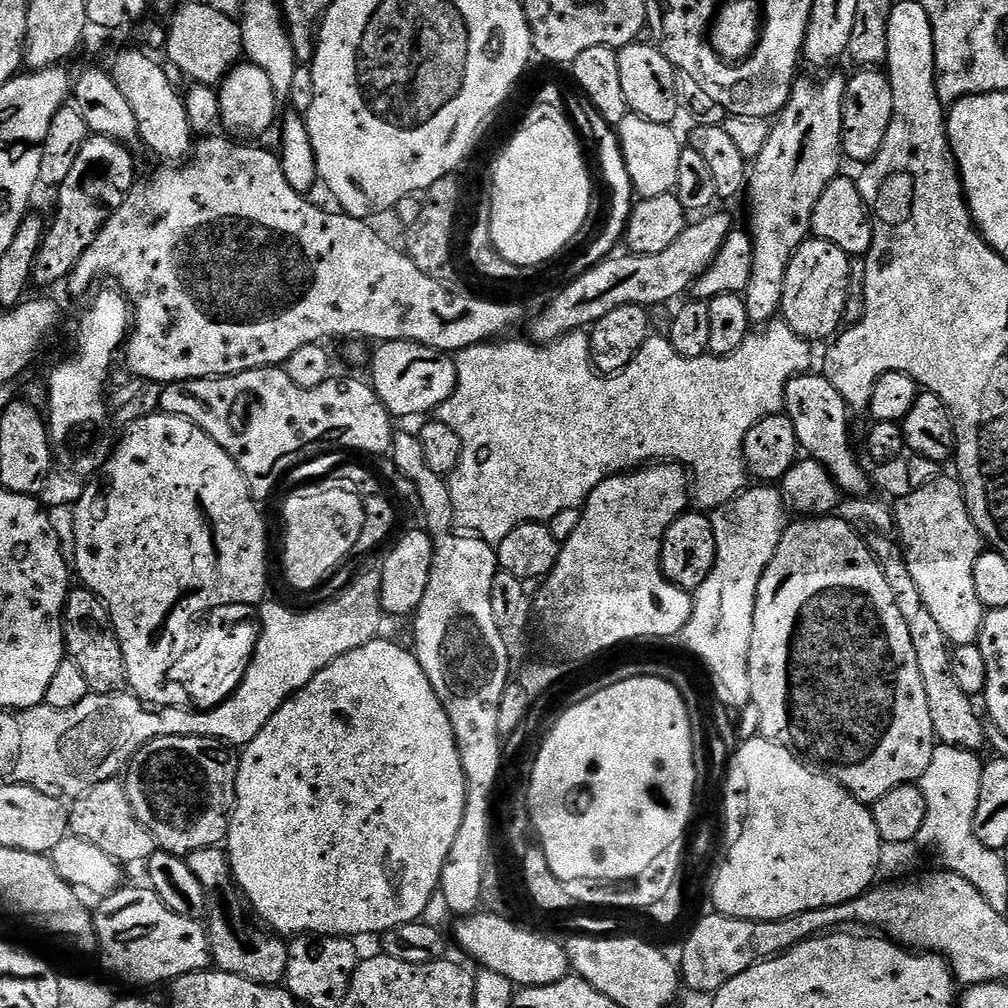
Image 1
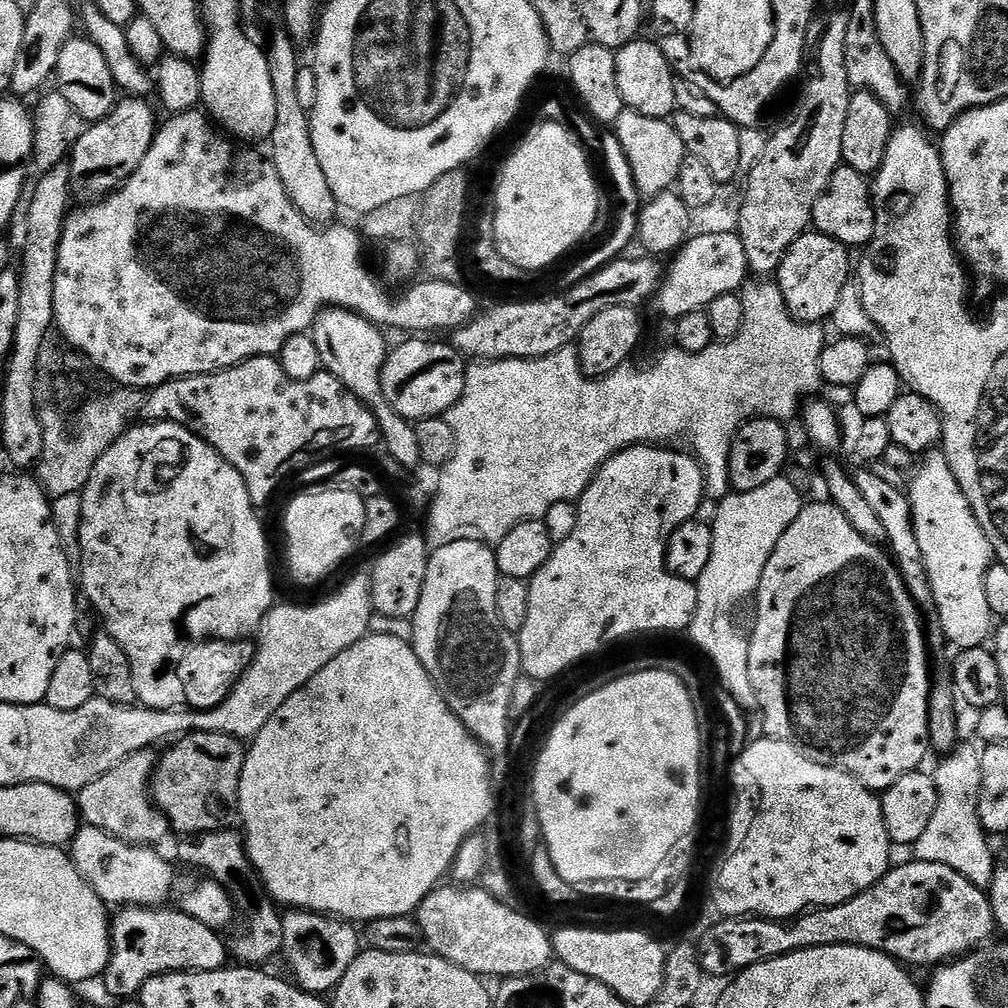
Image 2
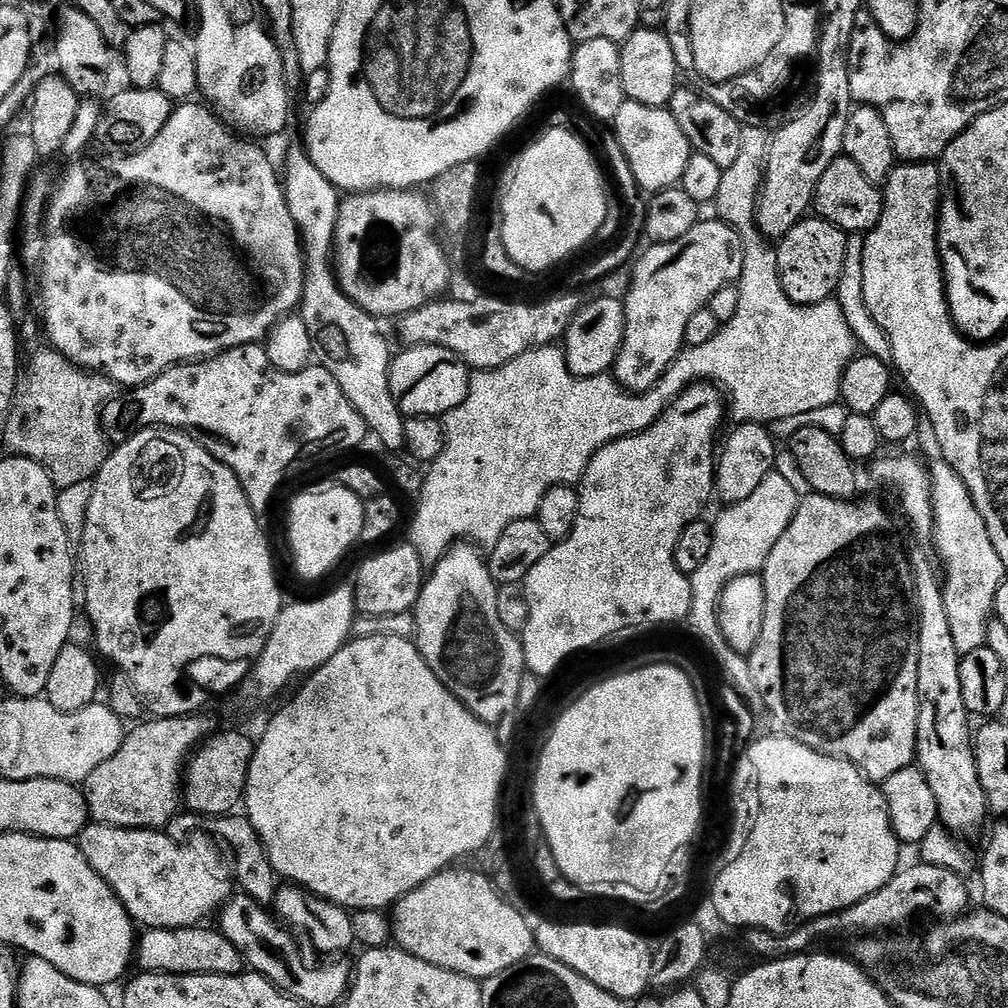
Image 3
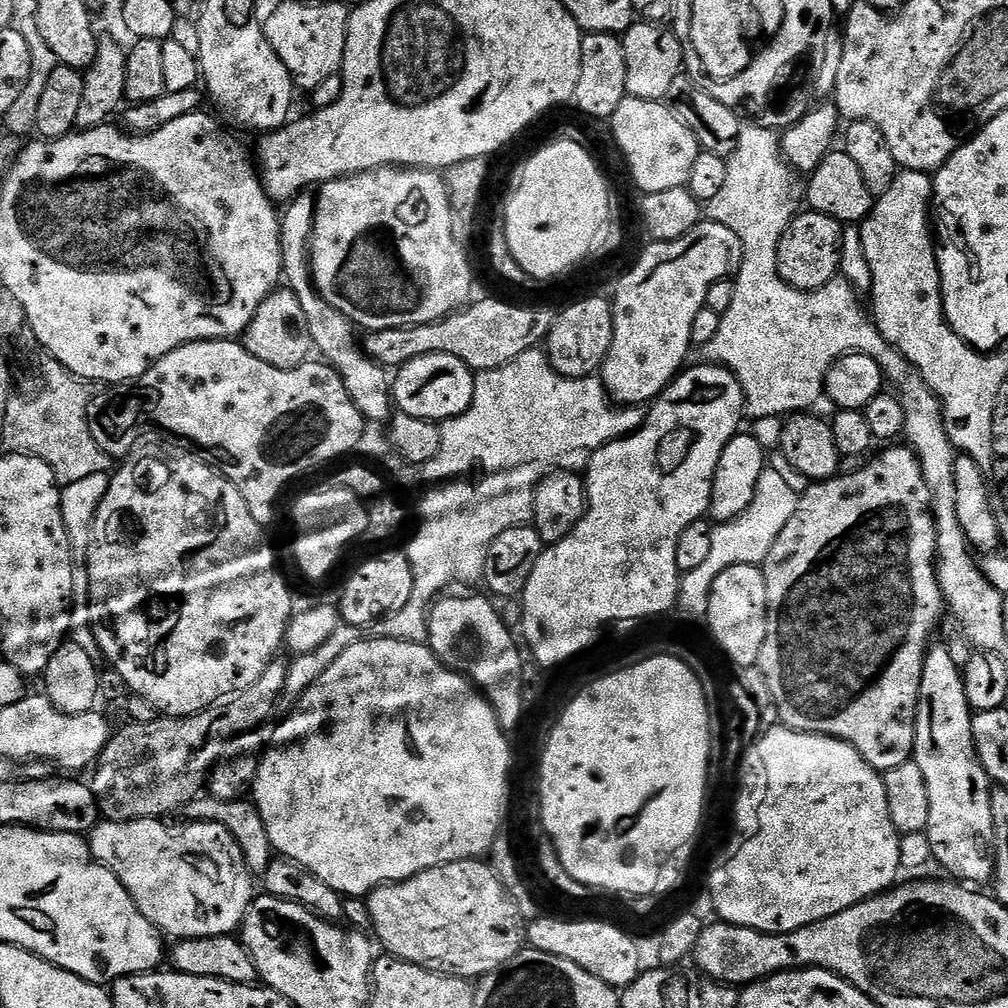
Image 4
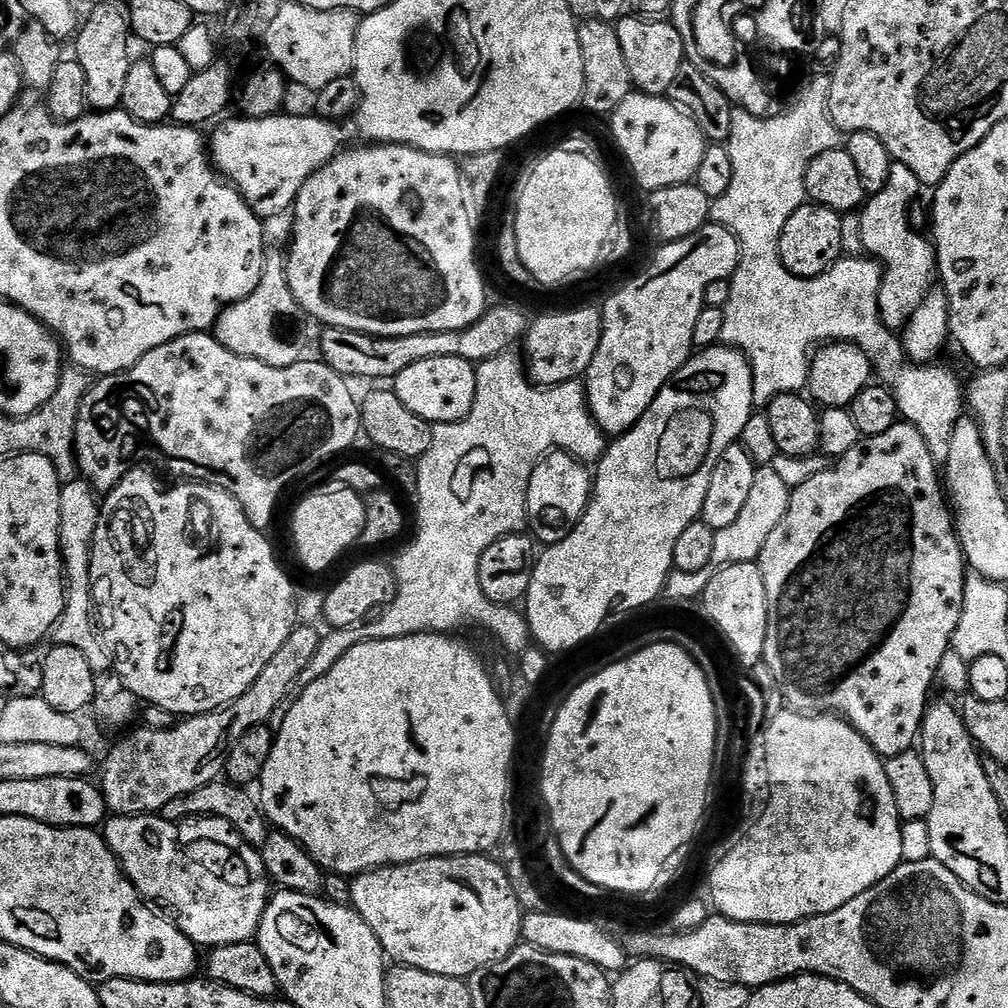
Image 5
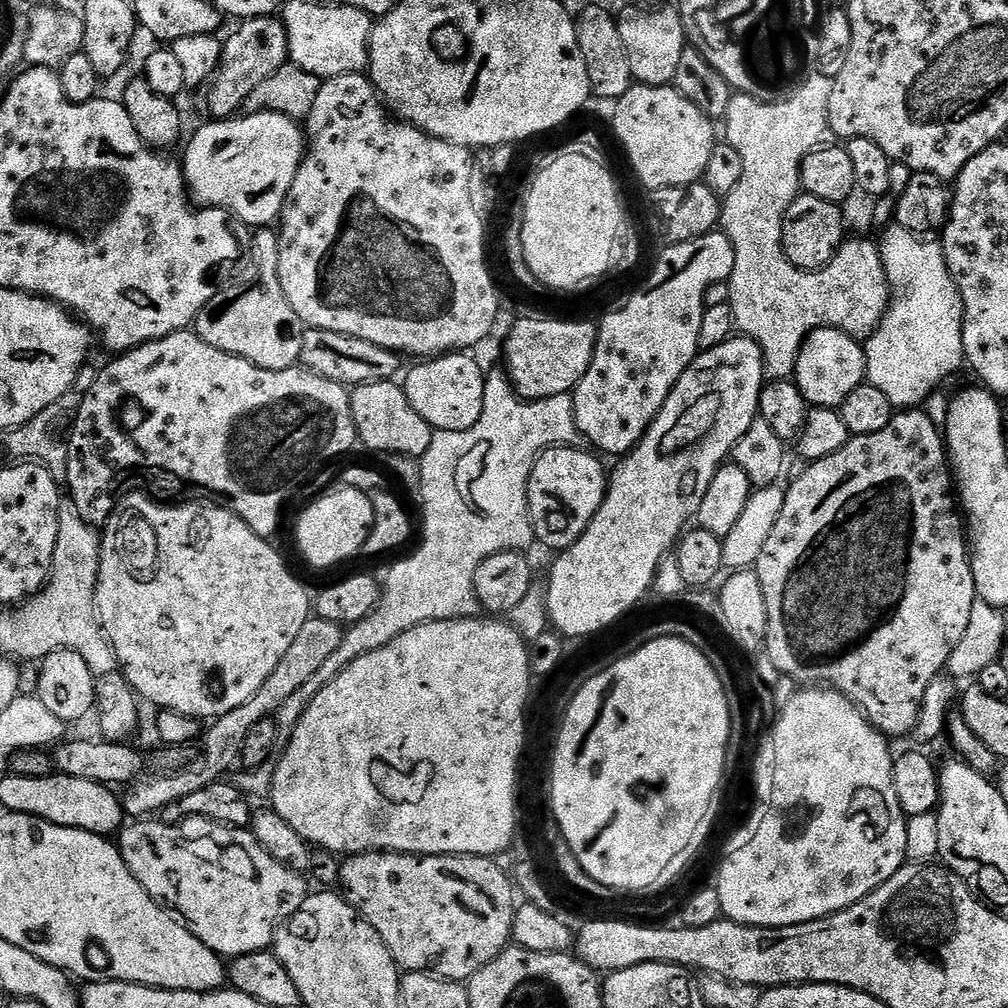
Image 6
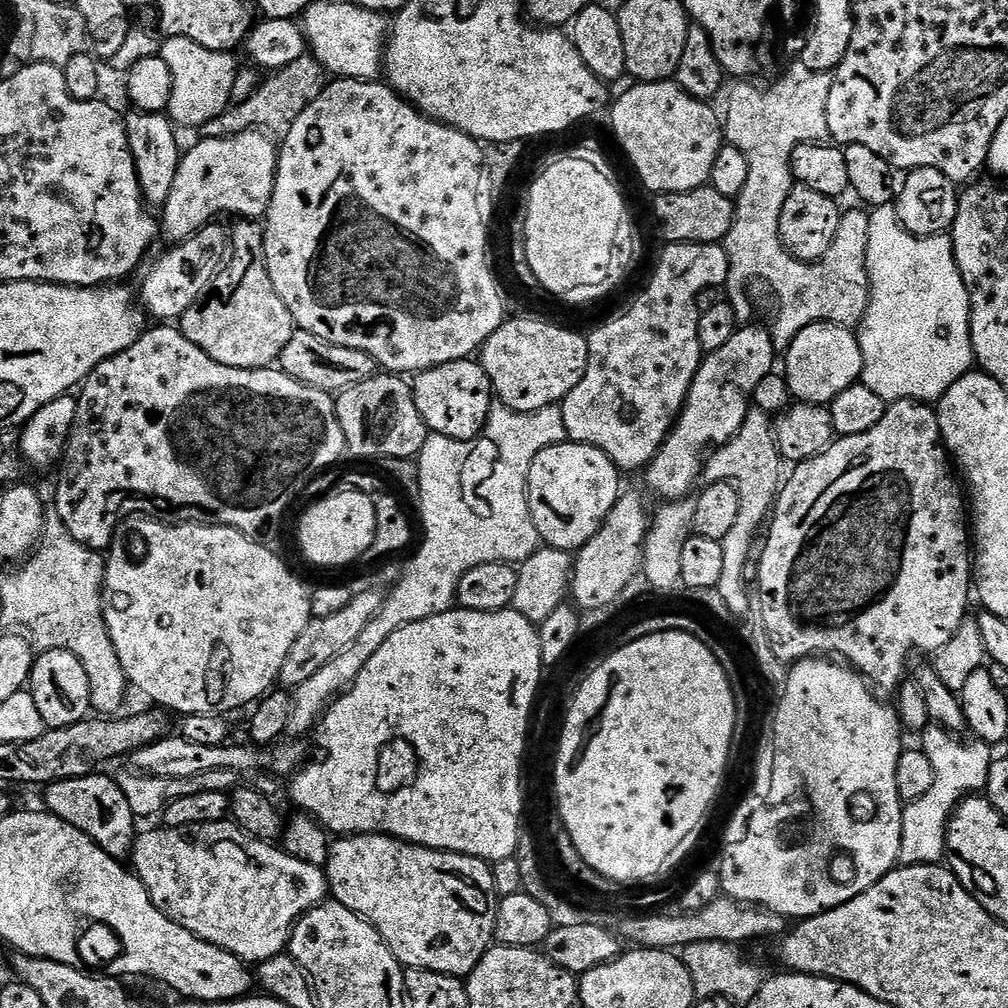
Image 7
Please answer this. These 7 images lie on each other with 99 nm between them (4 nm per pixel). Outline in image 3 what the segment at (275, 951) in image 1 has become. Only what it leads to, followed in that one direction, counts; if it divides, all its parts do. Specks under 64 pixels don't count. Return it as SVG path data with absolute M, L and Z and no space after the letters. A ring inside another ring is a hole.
M184 810L170 821L166 829L166 835L176 844L185 843L197 834L203 834L223 845L230 857L230 867L235 883L243 895L254 898L256 903L261 906L271 905L272 899L276 897L278 877L270 858L266 854L264 843L260 841L258 830L254 830L254 826L248 820L247 815L198 816L194 812Z

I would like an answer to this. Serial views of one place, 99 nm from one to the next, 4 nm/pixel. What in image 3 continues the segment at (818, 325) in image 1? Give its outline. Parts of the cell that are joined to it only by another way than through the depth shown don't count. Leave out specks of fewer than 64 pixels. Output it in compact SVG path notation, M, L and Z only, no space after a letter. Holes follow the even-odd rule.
M812 214L798 221L775 245L782 290L795 304L817 304L833 299L846 259L849 233Z

